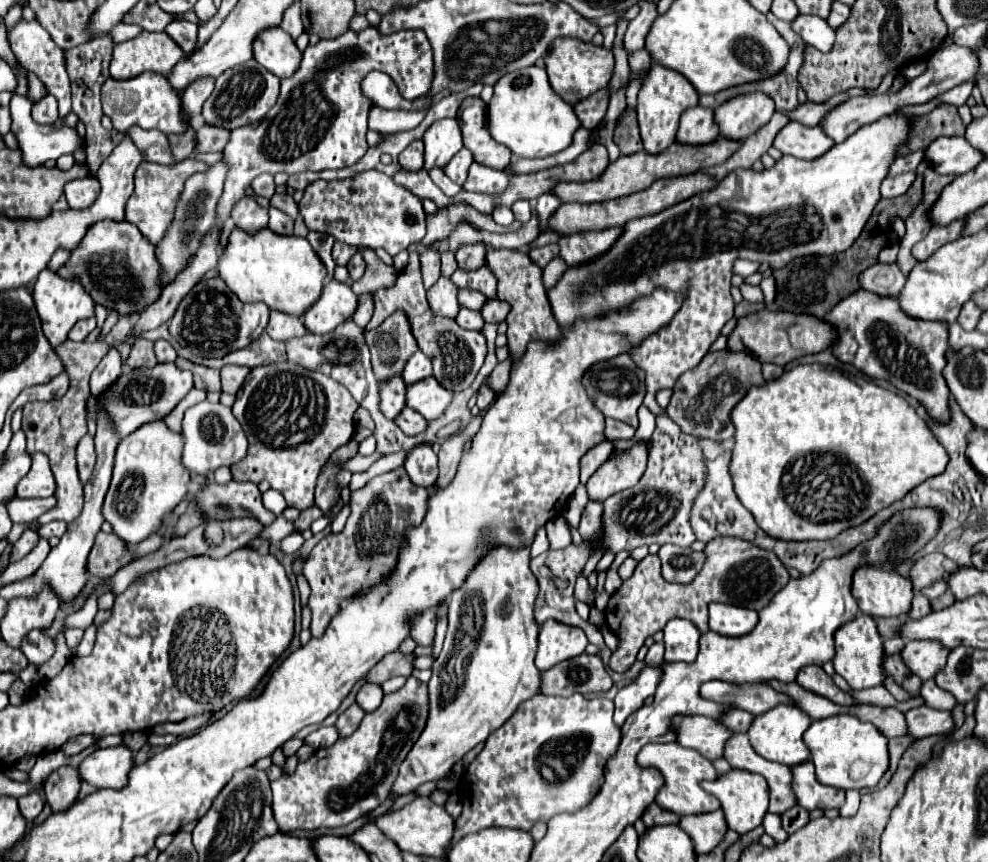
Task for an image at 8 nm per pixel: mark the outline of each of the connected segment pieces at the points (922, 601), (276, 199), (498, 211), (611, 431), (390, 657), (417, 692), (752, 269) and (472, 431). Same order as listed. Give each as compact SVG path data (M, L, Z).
M915 594L913 604L911 604L911 610L909 610L909 614L907 614L907 620L909 620L909 618L911 618L911 620L919 620L919 618L923 618L923 616L929 614L929 612L931 612L929 598L925 598L925 596L921 596L921 594Z
M275 194L271 198L271 206L277 208L277 210L281 210L281 212L285 212L285 214L289 214L291 218L297 218L297 214L299 214L297 204L295 204L295 200L293 200L291 194Z
M497 206L495 210L493 210L493 220L497 222L497 224L501 224L501 226L511 226L513 224L513 212L509 210L509 208L501 208L501 206Z
M607 420L607 426L605 426L605 434L607 434L607 440L631 440L635 430L625 424L625 422L619 422L619 420Z
M401 652L387 654L367 674L367 682L381 684L381 682L385 682L385 680L389 680L393 676L405 676L405 678L409 678L411 672L413 672L413 658L415 658L415 654L401 654Z
M411 676L401 690L385 694L381 706L365 714L361 726L351 736L337 740L325 750L325 756L317 752L307 762L301 762L291 776L271 782L271 808L279 830L333 830L373 812L389 796L389 786L393 786L403 758L423 732L427 716L427 684Z
M737 260L737 262L733 264L733 274L739 274L741 278L747 278L747 276L755 274L757 268L759 268L757 262L751 262L751 260Z
M477 414L467 424L467 428L463 428L461 432L457 432L455 436L451 436L449 440L443 442L443 446L439 450L439 478L437 478L437 486L445 486L445 482L453 480L453 476L457 472L457 466L459 466L459 460L463 456L463 448L477 434L477 430L481 426L481 420L483 420L483 414Z

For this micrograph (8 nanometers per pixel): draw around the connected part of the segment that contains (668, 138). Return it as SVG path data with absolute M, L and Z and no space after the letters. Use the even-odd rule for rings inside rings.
M655 64L647 78L643 80L643 86L639 90L639 104L637 104L637 120L639 120L639 134L643 140L643 146L649 154L659 154L661 150L669 148L675 142L675 132L679 126L679 116L687 110L699 104L699 94L689 84L683 74L673 72L661 64Z

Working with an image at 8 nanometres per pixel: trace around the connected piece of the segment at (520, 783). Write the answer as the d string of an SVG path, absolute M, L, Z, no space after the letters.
M539 694L537 698L523 702L499 730L489 734L483 750L469 764L465 774L467 784L459 786L463 812L455 820L451 844L485 828L515 828L529 832L533 824L549 822L555 814L581 810L601 790L603 768L617 752L619 742L621 730L613 722L613 702L609 698L587 700L581 694L573 694L569 698Z

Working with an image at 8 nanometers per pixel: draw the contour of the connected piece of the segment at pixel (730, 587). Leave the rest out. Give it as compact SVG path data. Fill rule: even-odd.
M715 538L707 544L705 554L707 562L693 584L665 582L659 572L659 558L649 554L637 564L633 576L627 578L623 586L609 598L605 608L605 622L619 638L619 644L609 658L609 668L613 672L627 672L633 666L645 638L663 630L671 618L691 620L701 634L707 634L709 626L705 610L711 602L735 604L759 612L791 578L787 568L773 552L757 548L755 544L741 538Z

